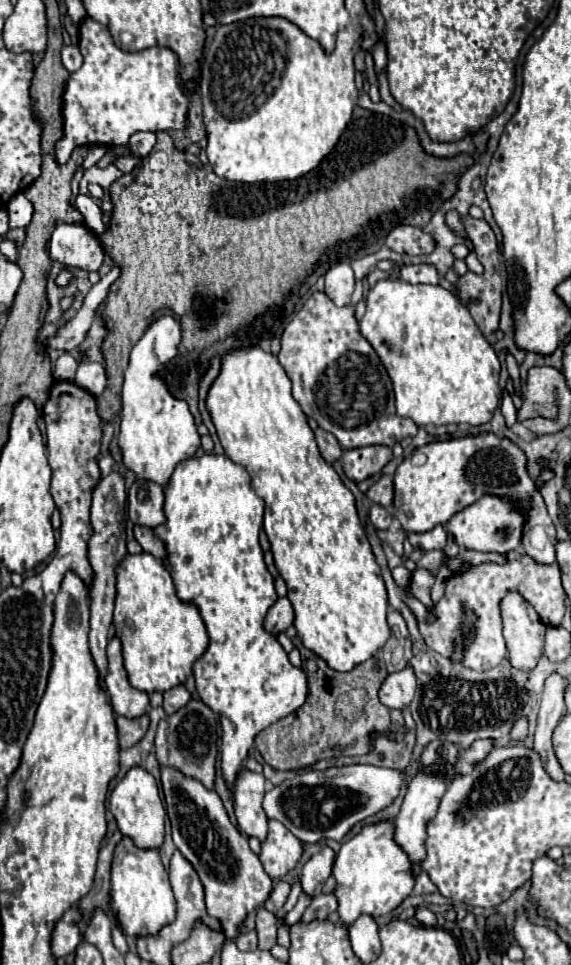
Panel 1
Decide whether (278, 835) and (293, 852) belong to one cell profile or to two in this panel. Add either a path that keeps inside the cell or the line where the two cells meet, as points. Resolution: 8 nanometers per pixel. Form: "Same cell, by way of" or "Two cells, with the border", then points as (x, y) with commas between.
Same cell, by way of (284, 844)

